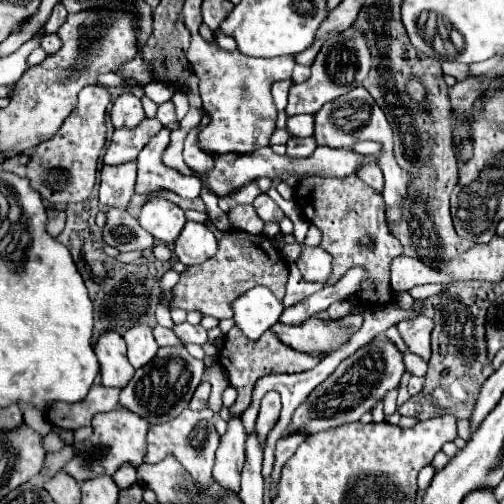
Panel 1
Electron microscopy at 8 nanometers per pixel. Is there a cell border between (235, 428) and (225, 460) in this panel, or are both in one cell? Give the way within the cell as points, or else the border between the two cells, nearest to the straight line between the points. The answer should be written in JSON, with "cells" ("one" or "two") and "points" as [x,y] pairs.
{"cells":"one","points":[[228,444]]}

